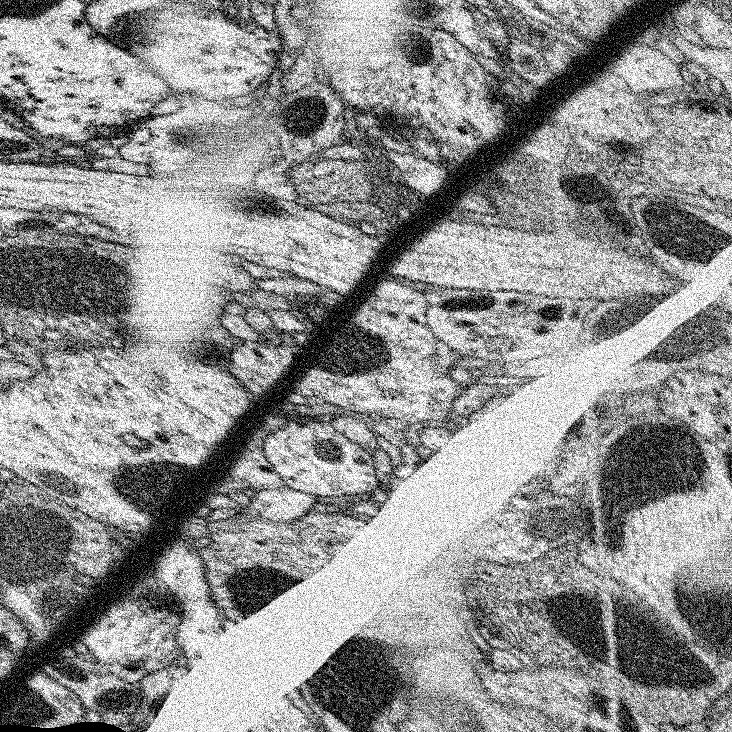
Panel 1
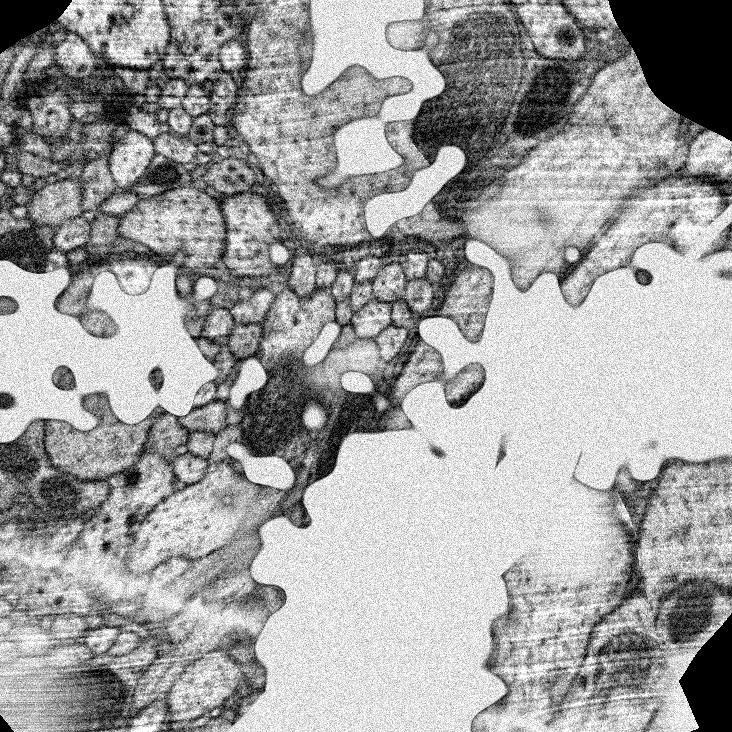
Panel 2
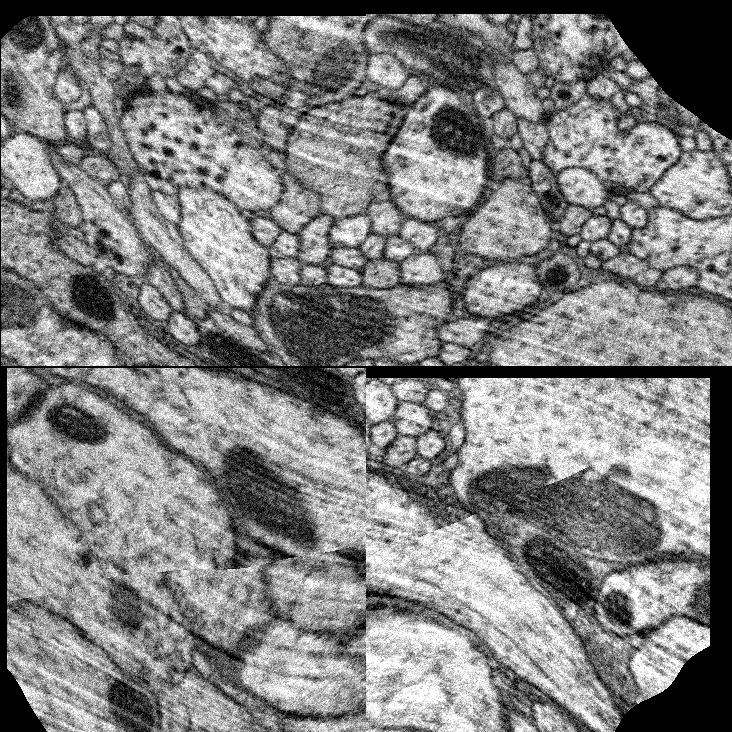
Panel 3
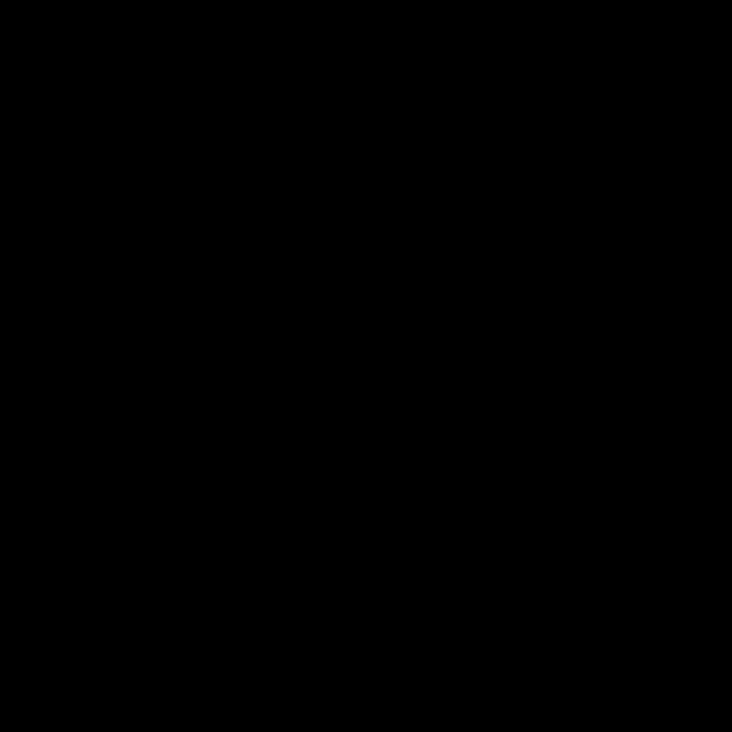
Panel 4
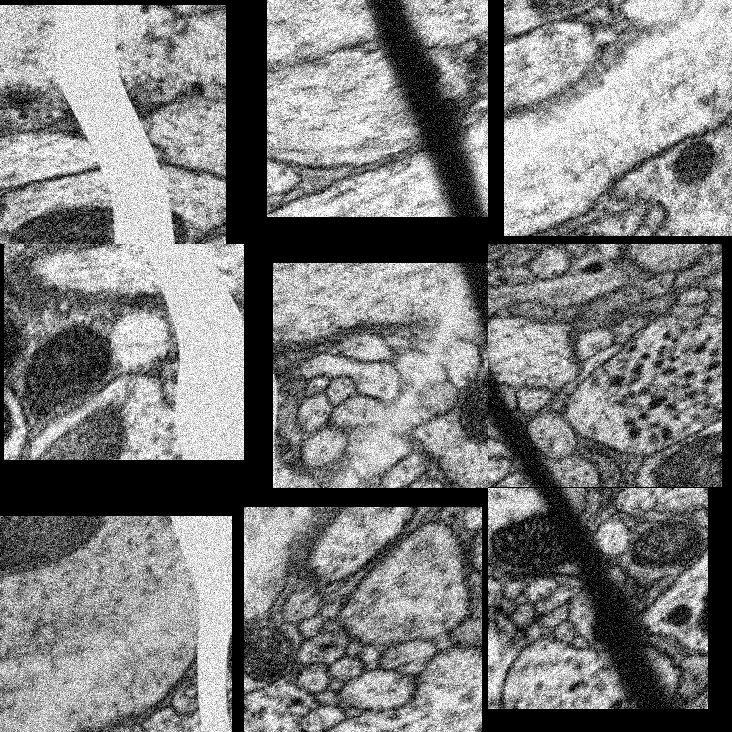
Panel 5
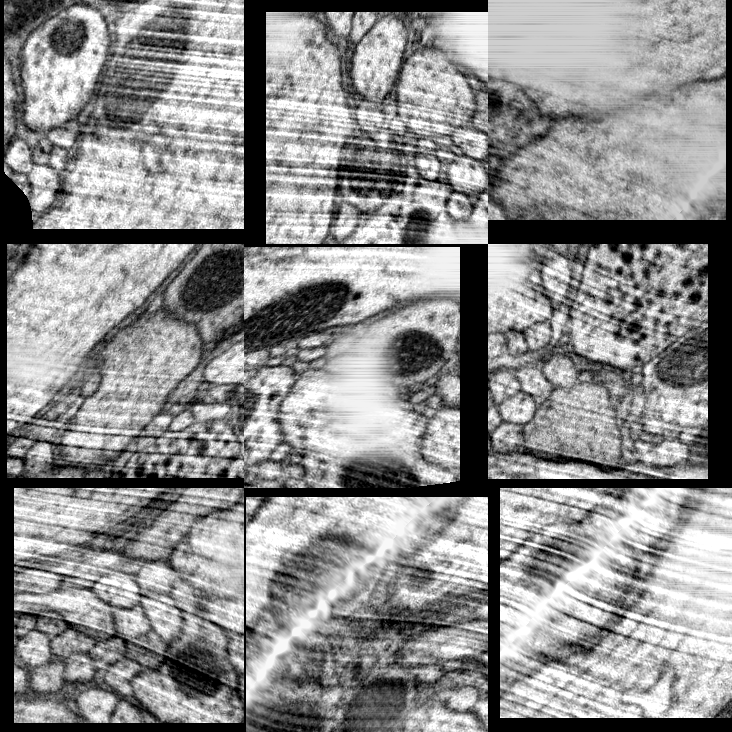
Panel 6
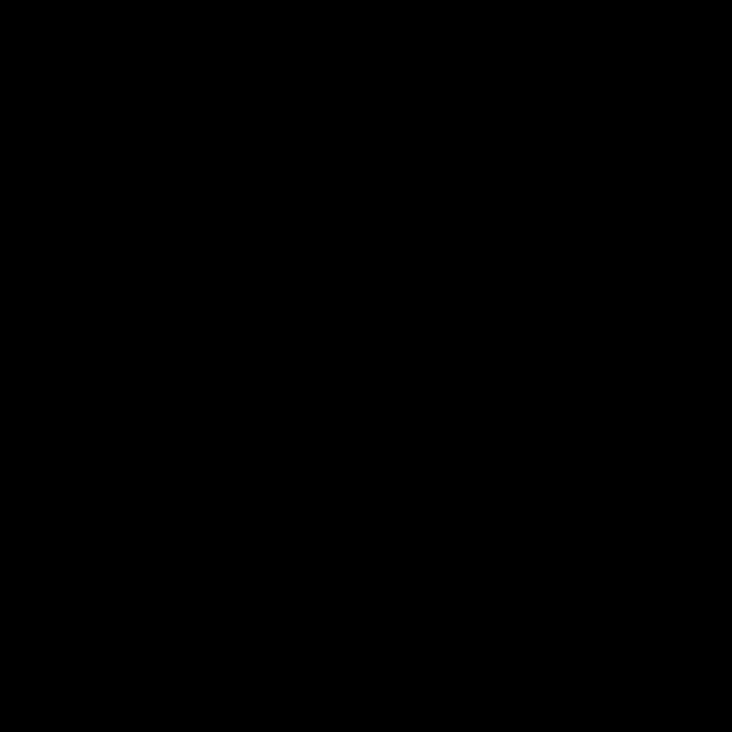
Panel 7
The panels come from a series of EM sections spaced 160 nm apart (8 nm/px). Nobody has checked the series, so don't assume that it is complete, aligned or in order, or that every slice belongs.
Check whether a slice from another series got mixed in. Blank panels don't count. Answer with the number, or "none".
1

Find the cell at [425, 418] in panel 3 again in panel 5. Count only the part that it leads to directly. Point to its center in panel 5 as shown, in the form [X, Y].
[358, 410]

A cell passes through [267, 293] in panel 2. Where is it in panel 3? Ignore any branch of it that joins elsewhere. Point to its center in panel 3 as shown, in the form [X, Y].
[419, 270]

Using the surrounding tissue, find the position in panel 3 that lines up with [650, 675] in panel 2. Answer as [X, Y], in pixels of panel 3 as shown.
[116, 633]

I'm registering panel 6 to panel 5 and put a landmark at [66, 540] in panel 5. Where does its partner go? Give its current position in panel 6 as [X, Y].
[170, 58]

